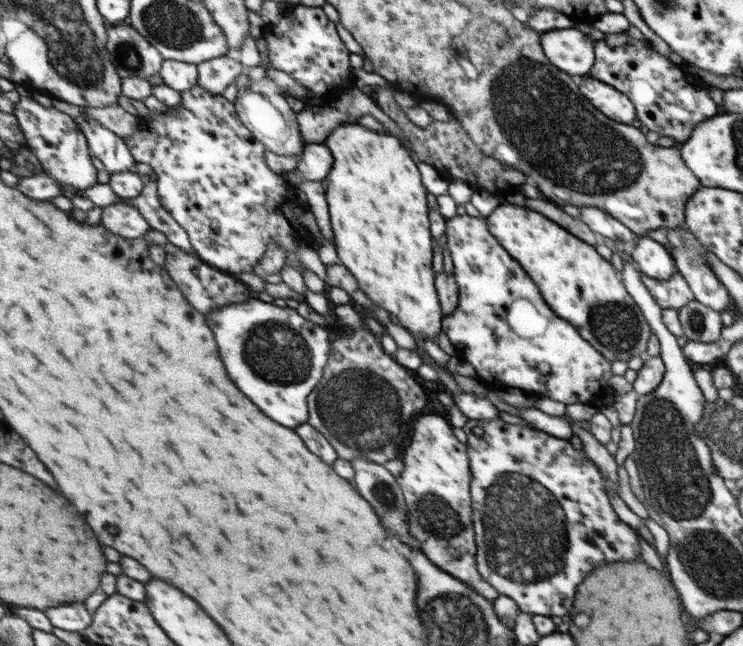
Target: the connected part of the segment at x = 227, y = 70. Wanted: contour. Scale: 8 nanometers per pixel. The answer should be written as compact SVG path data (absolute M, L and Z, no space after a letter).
M229 54L211 58L197 65L197 85L215 96L220 96L244 70L240 60L234 60Z

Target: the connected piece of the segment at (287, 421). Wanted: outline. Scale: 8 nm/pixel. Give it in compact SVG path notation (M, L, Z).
M256 297L248 301L234 303L214 309L204 314L210 318L210 326L214 326L214 334L218 334L218 342L222 342L222 358L226 358L226 366L230 366L230 378L242 386L242 394L254 398L274 422L282 422L282 426L296 428L309 420L309 397L324 376L325 366L332 356L328 330L318 323L310 322L305 316L298 314L290 307L278 308L275 302L267 303Z

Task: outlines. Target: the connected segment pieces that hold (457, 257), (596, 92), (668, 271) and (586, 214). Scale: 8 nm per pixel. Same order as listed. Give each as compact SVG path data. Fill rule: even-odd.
M456 215L445 219L446 246L450 250L453 262L453 274L458 284L458 304L452 314L444 316L443 330L450 342L476 371L479 379L487 382L490 389L504 391L507 387L522 389L535 397L545 396L566 406L582 402L594 404L604 402L612 404L616 392L610 386L610 359L597 350L579 330L565 318L560 318L540 296L536 284L530 276L518 266L518 262L508 256L492 232L489 231L488 219Z
M588 75L574 76L574 82L578 82L586 99L598 110L602 110L602 114L606 114L608 118L627 124L636 120L637 110L634 110L628 95Z
M644 235L640 236L634 246L631 258L645 276L659 281L668 280L676 270L672 252L656 240Z
M582 206L580 208L580 218L600 238L606 237L621 245L628 241L633 242L632 238L635 234L624 226L620 220L616 220L616 218L604 212L604 210L593 206Z

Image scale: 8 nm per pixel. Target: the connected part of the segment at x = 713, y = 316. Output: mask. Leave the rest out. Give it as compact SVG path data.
M694 299L678 309L679 321L684 329L684 336L690 341L716 342L722 330L722 320L717 310L704 306Z

